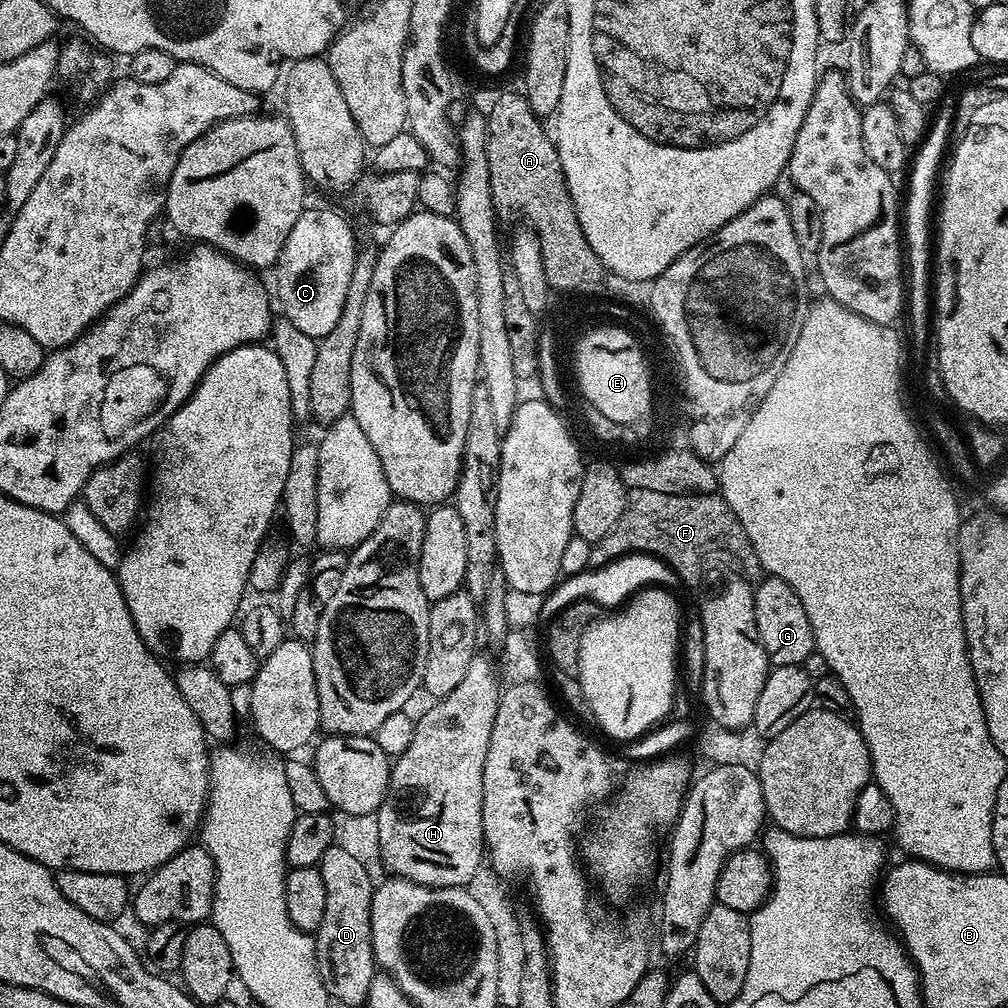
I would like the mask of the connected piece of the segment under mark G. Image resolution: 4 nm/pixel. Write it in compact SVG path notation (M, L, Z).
M765 575L755 585L751 593L754 598L754 622L758 626L758 638L762 642L762 650L766 654L772 668L780 666L803 665L814 656L816 643L810 626L810 618L806 618L806 610L802 610L802 602L798 602L798 594L782 578Z

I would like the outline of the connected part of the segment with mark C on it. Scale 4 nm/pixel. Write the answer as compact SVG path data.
M307 207L290 230L276 263L276 290L283 317L315 340L334 330L346 302L357 255L354 232L340 213Z

